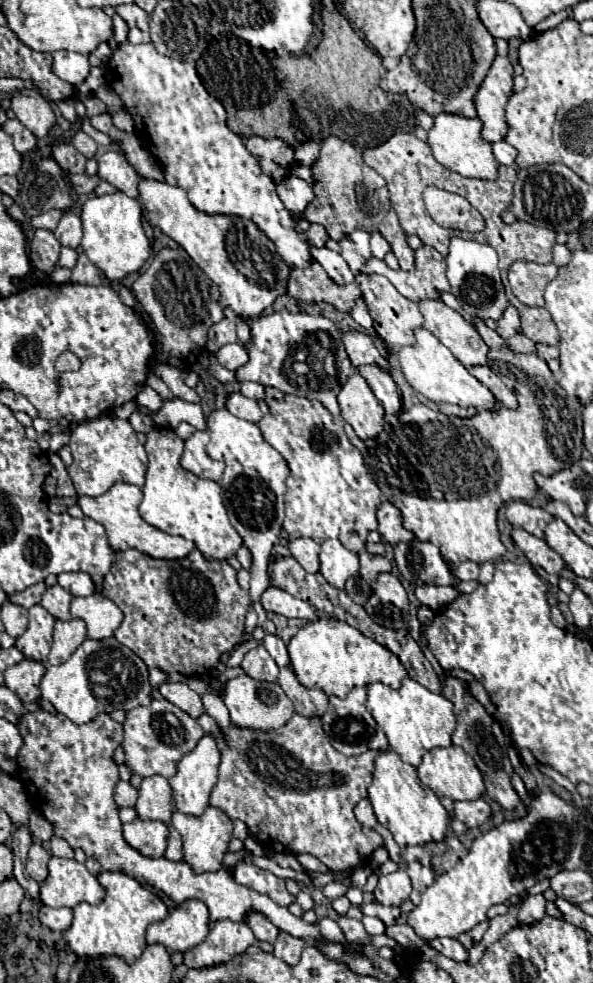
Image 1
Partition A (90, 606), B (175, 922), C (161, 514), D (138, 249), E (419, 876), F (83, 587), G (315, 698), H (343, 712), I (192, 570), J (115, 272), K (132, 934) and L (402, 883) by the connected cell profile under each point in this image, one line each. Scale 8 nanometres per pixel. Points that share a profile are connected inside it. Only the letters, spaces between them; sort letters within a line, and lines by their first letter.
A
B
C
D J
E
F
G
H
I
K
L

